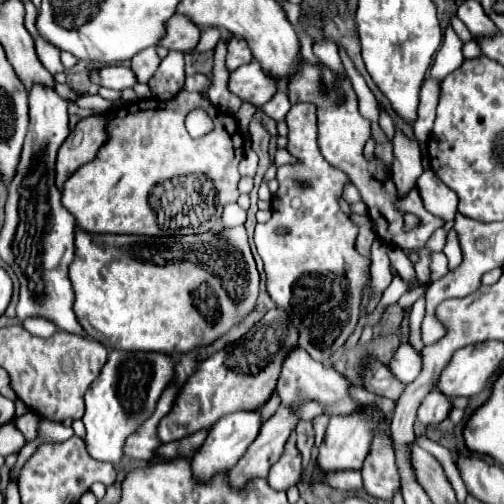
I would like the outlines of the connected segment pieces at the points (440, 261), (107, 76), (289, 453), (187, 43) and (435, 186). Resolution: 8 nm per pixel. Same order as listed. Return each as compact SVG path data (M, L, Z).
M432 252L430 254L430 280L440 280L444 274L448 274L448 258L444 252Z
M104 66L98 72L92 72L92 82L112 90L126 90L138 84L136 74L126 66Z
M296 432L290 434L284 452L276 464L272 464L267 481L274 490L287 491L290 486L298 484L302 478L302 458L296 448Z
M174 14L168 20L168 34L160 40L160 46L178 52L192 52L200 42L200 28L184 14Z
M424 170L416 186L420 190L422 202L428 208L428 212L432 212L434 216L440 216L442 220L454 220L458 198L452 190L448 190L448 186L444 186L436 178L436 174L432 174L432 170Z

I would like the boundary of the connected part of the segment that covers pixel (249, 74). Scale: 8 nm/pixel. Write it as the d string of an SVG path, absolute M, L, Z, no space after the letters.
M252 60L250 64L240 66L238 70L230 72L230 90L234 94L238 94L242 100L252 102L254 106L264 106L274 94L276 94L276 86L278 80L272 76L268 76L260 62Z

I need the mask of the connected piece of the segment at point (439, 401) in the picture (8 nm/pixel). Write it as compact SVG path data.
M432 390L432 394L428 394L428 398L424 398L424 402L420 404L418 420L428 426L436 426L442 420L446 420L450 412L452 412L450 398L446 398L440 390Z

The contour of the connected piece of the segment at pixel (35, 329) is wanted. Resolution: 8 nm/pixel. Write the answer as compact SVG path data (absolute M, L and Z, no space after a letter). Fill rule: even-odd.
M28 318L22 324L32 336L38 336L38 338L50 338L56 334L56 326L52 326L52 322L44 318Z

